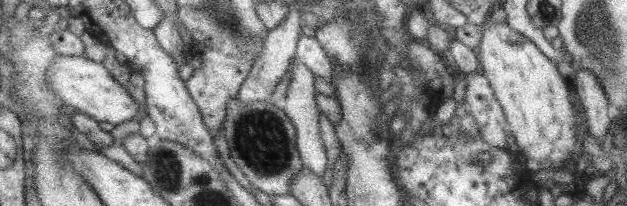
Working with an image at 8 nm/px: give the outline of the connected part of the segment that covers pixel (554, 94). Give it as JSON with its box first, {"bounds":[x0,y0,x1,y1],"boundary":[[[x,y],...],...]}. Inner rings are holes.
{"bounds":[475,20,577,172],"boundary":[[[485,20],[481,25],[481,38],[475,48],[480,64],[479,70],[488,80],[497,102],[501,105],[506,118],[505,129],[513,136],[518,146],[518,157],[523,167],[531,172],[543,168],[560,168],[569,154],[575,154],[577,149],[575,120],[573,120],[575,110],[570,103],[568,83],[557,71],[555,63],[551,62],[529,38],[511,29],[506,21],[493,23]]]}

